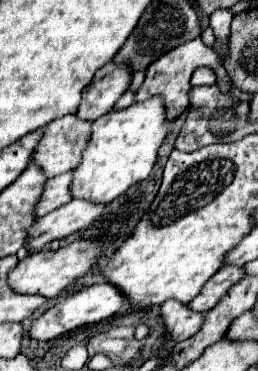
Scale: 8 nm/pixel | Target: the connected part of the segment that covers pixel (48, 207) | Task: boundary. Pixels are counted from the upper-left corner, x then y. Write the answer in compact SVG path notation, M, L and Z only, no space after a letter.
M64 173L58 177L52 177L44 183L44 191L40 197L40 203L36 205L36 217L44 217L46 213L66 205L72 197L70 197L70 179L72 173Z

